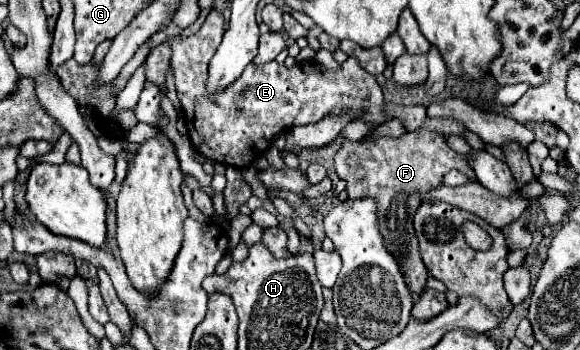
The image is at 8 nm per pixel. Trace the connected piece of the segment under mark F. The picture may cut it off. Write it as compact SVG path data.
M414 130L414 132L406 132L400 138L372 138L366 142L344 142L342 148L336 152L334 156L334 164L336 164L336 174L346 180L346 190L348 190L348 198L350 200L358 200L358 198L372 198L378 206L376 214L378 214L378 226L380 226L380 234L384 238L384 246L386 250L398 260L400 270L404 274L404 280L412 292L412 296L420 296L422 290L426 288L426 278L428 278L428 270L424 266L424 262L420 260L420 252L418 252L418 238L414 234L414 226L412 226L412 218L414 212L420 206L420 194L428 192L430 188L438 186L442 176L448 170L460 170L470 182L476 182L474 170L468 164L468 160L460 154L456 154L448 144L446 138L440 134L430 134L428 130Z

